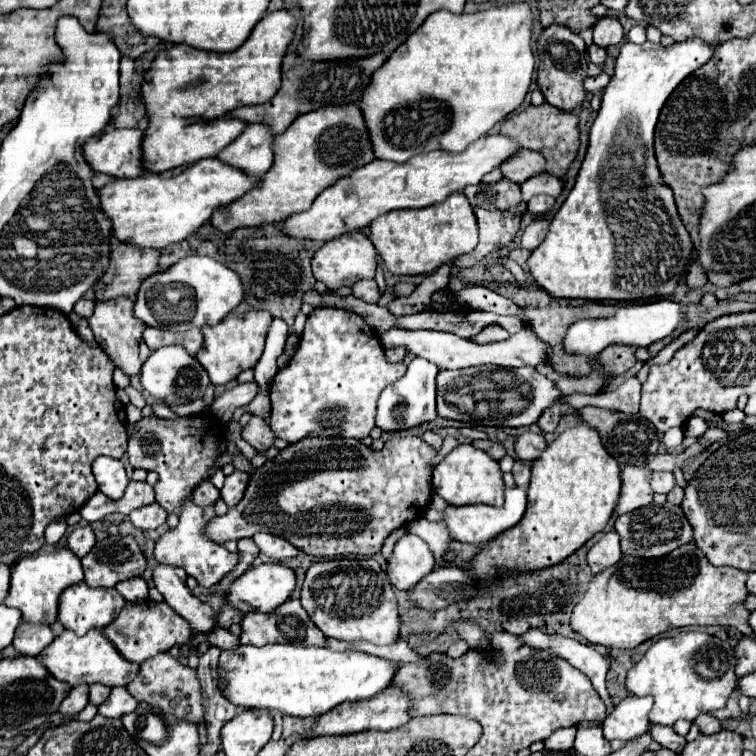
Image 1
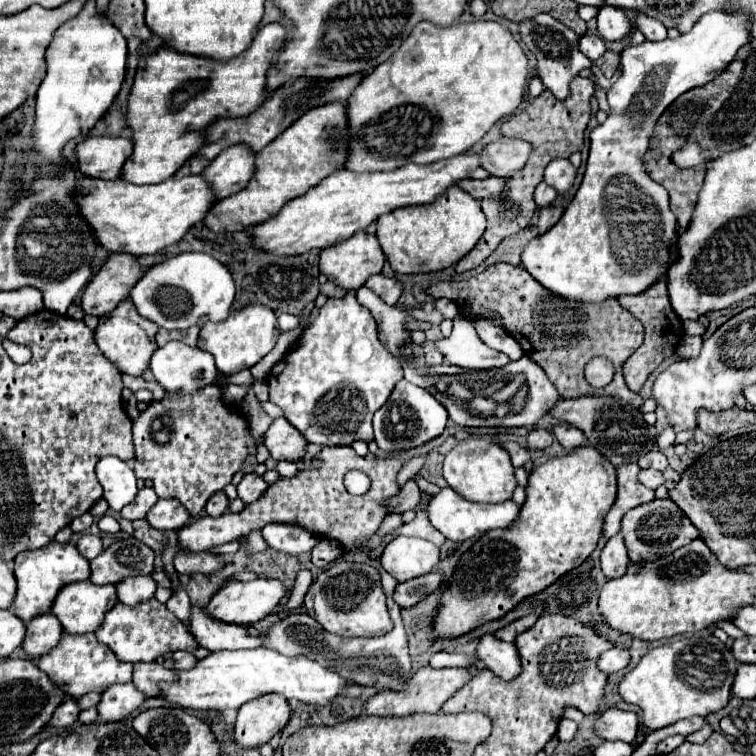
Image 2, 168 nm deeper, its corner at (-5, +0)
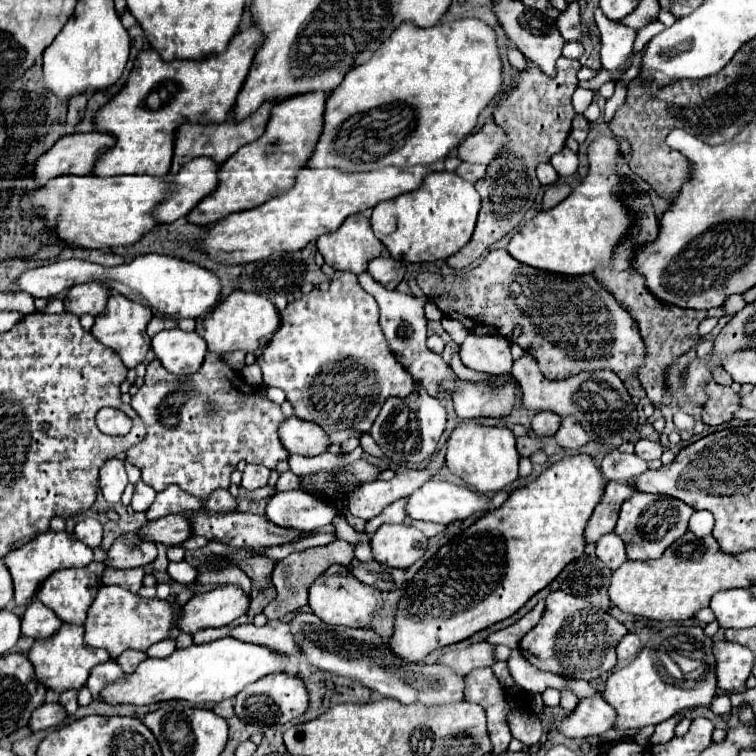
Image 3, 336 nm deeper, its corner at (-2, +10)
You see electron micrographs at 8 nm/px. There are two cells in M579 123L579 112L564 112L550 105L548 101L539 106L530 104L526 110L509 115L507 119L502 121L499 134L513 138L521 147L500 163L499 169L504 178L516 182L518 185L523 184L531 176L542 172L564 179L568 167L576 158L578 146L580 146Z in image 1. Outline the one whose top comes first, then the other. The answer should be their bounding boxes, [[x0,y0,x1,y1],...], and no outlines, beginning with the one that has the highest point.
[[499,101,580,179],[499,147,546,185]]

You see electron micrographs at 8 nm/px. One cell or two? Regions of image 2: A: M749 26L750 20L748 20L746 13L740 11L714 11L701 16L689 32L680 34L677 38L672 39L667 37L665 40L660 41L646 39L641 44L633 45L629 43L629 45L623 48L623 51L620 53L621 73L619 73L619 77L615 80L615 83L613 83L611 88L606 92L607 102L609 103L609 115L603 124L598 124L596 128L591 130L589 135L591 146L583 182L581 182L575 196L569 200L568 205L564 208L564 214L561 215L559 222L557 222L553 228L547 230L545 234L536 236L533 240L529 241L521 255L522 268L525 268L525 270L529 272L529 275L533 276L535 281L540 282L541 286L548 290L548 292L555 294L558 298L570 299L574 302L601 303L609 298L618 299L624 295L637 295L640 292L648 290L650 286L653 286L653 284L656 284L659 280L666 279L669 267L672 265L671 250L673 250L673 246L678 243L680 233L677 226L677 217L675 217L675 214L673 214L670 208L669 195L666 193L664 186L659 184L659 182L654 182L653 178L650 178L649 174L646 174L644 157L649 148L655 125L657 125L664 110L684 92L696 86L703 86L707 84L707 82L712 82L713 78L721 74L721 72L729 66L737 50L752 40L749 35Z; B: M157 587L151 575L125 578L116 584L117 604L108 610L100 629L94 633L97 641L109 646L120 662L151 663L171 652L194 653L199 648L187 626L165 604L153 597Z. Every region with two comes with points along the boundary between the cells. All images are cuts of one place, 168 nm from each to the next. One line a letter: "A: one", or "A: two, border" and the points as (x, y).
A: one
B: two, border (153, 597), (132, 605), (117, 601)

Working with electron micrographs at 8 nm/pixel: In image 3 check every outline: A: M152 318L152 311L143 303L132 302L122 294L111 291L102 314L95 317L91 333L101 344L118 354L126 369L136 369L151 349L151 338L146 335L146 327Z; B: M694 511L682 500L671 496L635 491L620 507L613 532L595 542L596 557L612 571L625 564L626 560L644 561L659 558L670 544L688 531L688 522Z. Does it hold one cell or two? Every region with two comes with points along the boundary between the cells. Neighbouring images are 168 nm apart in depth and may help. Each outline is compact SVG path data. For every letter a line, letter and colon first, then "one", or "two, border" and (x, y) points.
A: one
B: two, border (613, 532), (621, 539), (625, 555), (628, 559)

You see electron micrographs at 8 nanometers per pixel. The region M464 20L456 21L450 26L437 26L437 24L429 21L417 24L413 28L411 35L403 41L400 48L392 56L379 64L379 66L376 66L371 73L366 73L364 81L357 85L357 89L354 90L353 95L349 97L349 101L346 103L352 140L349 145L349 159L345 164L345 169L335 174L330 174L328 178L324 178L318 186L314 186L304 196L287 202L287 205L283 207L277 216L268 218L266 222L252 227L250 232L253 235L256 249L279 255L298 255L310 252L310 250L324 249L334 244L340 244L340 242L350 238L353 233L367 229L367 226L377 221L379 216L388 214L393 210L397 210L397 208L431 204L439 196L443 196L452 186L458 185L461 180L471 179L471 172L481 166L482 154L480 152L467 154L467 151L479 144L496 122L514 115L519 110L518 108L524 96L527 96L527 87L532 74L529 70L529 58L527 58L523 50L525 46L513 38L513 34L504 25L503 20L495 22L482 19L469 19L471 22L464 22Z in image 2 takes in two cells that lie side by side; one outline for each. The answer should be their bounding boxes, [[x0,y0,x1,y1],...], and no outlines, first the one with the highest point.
[[345,19,531,172],[252,152,481,255]]

